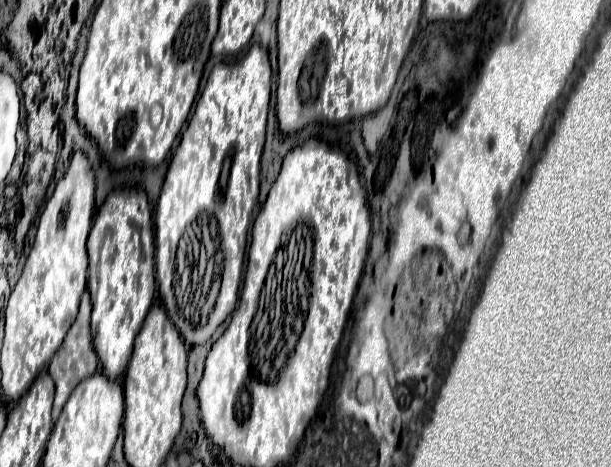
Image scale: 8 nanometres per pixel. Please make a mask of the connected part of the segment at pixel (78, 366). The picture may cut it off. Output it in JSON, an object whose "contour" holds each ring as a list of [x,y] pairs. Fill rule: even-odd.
{"contour":[[[85,291],[83,299],[81,299],[81,307],[79,307],[79,315],[75,319],[75,323],[71,325],[63,347],[55,353],[55,357],[51,359],[49,365],[49,375],[55,381],[55,403],[53,403],[53,421],[57,421],[65,401],[69,399],[71,391],[75,389],[75,385],[79,385],[79,381],[83,381],[85,377],[91,377],[91,373],[97,371],[97,355],[91,343],[91,333],[89,333],[89,315],[91,315],[91,303],[89,303],[89,293]]]}

